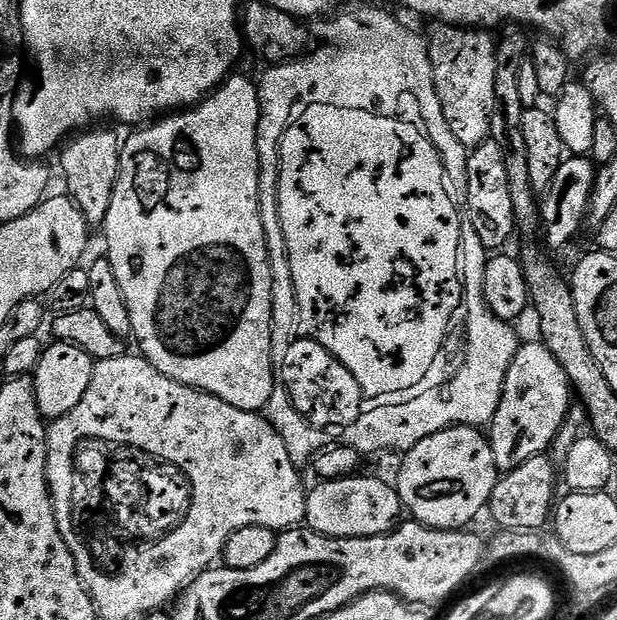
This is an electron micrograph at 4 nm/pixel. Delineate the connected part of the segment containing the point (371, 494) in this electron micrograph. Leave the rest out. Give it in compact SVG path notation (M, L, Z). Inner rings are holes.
M348 477L345 479L328 479L326 481L316 482L316 487L313 486L307 492L307 518L305 520L306 526L310 530L321 533L322 535L328 535L329 537L337 537L338 539L356 539L357 537L373 537L374 535L383 535L386 531L390 531L392 527L396 526L400 522L401 516L401 504L399 501L398 490L394 486L391 487L383 479L359 479L360 477Z

